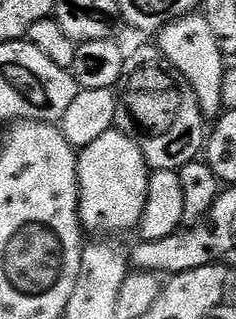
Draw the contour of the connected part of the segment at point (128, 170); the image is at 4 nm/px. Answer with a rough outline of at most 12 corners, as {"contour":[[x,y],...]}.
{"contour":[[120,129],[80,150],[81,224],[136,230],[150,167]]}

